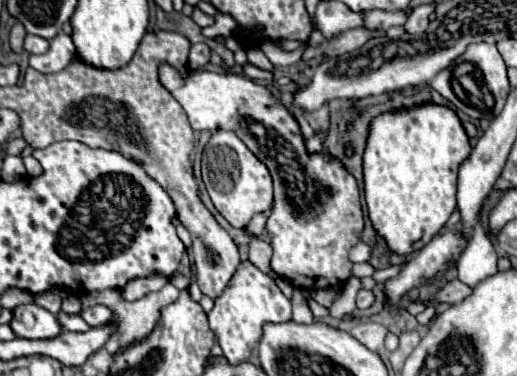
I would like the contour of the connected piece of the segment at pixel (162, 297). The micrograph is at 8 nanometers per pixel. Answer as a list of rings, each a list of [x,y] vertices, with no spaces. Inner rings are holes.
[[[167,283],[161,291],[149,293],[137,301],[125,301],[113,289],[105,289],[105,291],[95,291],[95,293],[85,295],[81,299],[81,303],[83,303],[83,309],[97,305],[97,303],[103,303],[115,314],[117,330],[105,343],[105,349],[109,349],[109,353],[117,353],[121,347],[127,347],[129,343],[133,343],[133,339],[143,339],[145,335],[149,335],[149,331],[153,331],[153,327],[157,325],[157,319],[161,317],[161,313],[159,313],[161,307],[165,307],[165,303],[173,303],[173,299],[177,299],[177,295],[179,295],[179,289],[171,283]]]

